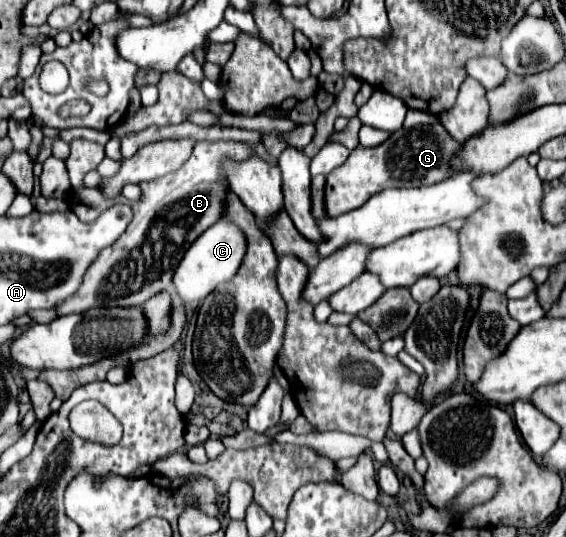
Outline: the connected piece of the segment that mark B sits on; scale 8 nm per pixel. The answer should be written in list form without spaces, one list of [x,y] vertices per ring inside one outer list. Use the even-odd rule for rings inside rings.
[[[223,139],[199,141],[193,149],[193,155],[179,171],[173,171],[153,181],[143,181],[139,185],[141,197],[133,203],[133,223],[125,229],[125,233],[113,247],[109,247],[91,263],[79,291],[61,305],[57,305],[57,313],[67,315],[83,313],[91,307],[143,305],[157,293],[171,289],[175,267],[181,263],[191,243],[213,223],[217,223],[217,219],[223,217],[229,193],[229,179],[223,167],[223,159],[233,159],[241,163],[243,159],[251,157],[259,157],[265,163],[277,165],[277,157],[269,155],[263,143],[239,143]],[[175,217],[179,217],[179,225],[169,225]],[[147,243],[157,243],[157,253],[143,253],[143,247]]]

